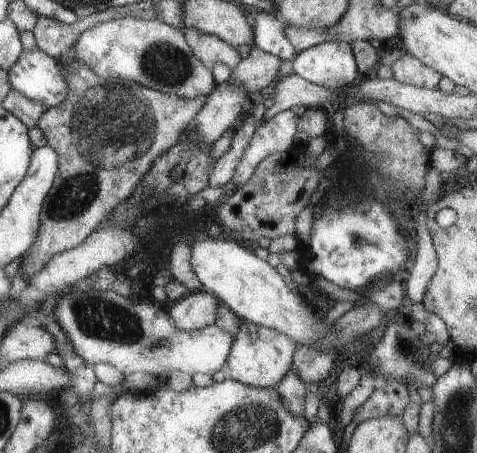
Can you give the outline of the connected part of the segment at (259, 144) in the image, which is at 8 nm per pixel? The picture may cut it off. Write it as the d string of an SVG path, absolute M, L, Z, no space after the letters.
M286 109L265 120L254 131L230 181L236 187L244 186L254 174L256 165L269 154L287 151L295 143L294 135L299 132L298 119L294 111Z

